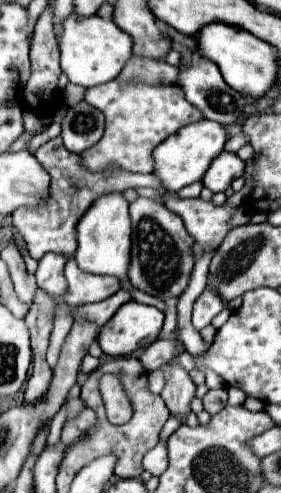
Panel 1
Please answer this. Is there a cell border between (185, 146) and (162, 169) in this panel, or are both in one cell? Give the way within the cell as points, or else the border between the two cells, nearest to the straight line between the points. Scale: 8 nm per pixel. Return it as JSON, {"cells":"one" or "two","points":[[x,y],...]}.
{"cells":"one","points":[[173,158]]}

